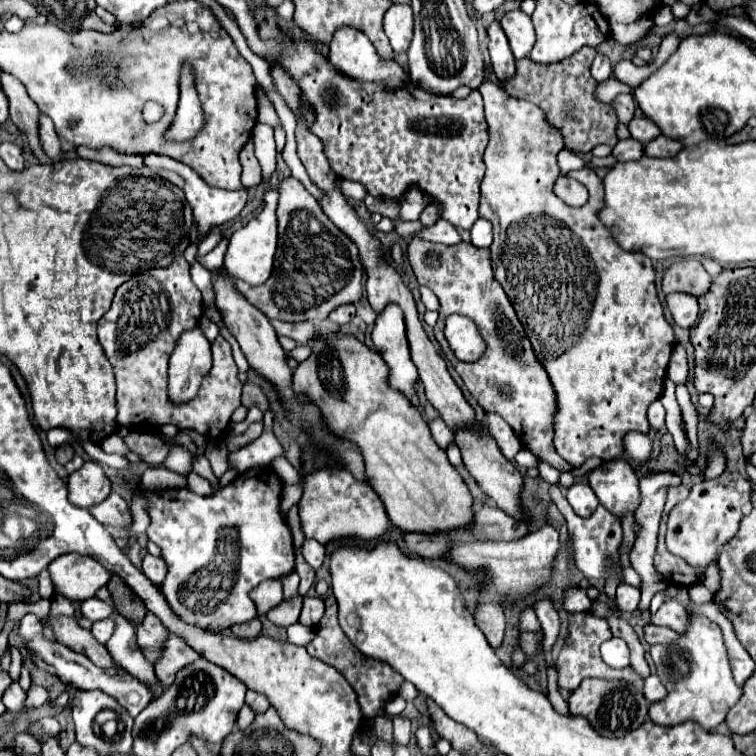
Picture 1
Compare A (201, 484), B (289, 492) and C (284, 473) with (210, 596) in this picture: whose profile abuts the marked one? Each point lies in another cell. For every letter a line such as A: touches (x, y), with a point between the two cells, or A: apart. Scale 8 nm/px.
A: touches (197, 493)
B: touches (280, 502)
C: touches (276, 473)

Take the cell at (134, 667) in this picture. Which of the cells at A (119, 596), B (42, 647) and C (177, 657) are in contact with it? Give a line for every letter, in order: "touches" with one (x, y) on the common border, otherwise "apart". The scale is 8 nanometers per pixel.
A: touches (123, 614)
B: touches (137, 677)
C: touches (157, 677)

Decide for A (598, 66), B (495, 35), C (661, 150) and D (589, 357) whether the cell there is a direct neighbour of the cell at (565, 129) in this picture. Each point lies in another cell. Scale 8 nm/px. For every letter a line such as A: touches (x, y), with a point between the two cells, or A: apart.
A: touches (590, 68)
B: touches (515, 73)
C: apart
D: touches (547, 121)

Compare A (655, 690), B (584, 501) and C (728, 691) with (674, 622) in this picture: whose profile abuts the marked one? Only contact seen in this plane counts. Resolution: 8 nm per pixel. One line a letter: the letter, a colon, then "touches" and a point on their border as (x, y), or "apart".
A: apart
B: apart
C: touches (689, 625)

